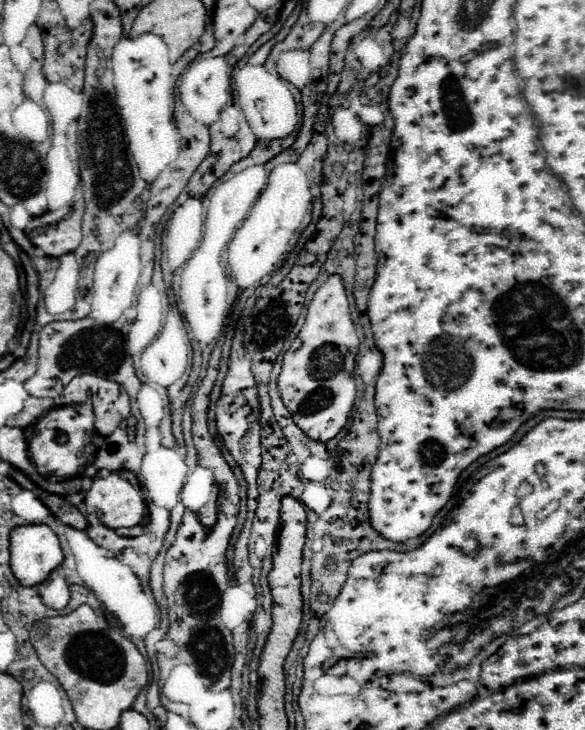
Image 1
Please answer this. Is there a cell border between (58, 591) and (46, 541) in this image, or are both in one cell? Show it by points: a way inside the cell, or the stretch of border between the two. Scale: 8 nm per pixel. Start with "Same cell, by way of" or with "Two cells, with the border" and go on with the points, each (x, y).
Two cells, with the border (36, 587), (38, 584), (41, 584), (45, 579), (47, 579), (52, 570), (60, 568)

